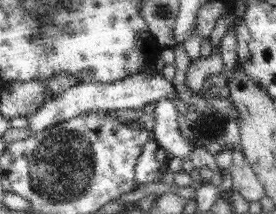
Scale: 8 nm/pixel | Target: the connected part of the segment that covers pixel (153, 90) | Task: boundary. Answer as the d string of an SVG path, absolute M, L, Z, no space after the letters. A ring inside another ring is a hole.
M131 73L118 81L108 83L77 83L74 87L56 94L53 99L47 99L34 113L26 116L29 125L29 134L36 134L57 126L60 122L67 122L79 113L95 112L102 110L116 111L141 108L150 102L171 102L177 98L177 90L161 73L147 75L147 73Z

